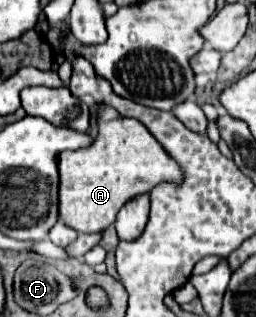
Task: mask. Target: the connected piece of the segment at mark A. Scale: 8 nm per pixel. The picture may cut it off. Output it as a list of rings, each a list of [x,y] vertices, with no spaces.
[[[103,104],[97,112],[97,126],[97,138],[87,148],[59,154],[59,220],[65,222],[69,228],[87,234],[103,232],[107,226],[111,226],[119,208],[129,198],[149,192],[159,182],[179,182],[181,176],[181,170],[175,164],[175,160],[171,162],[161,144],[149,134],[149,130],[139,120],[123,118],[117,110]]]

